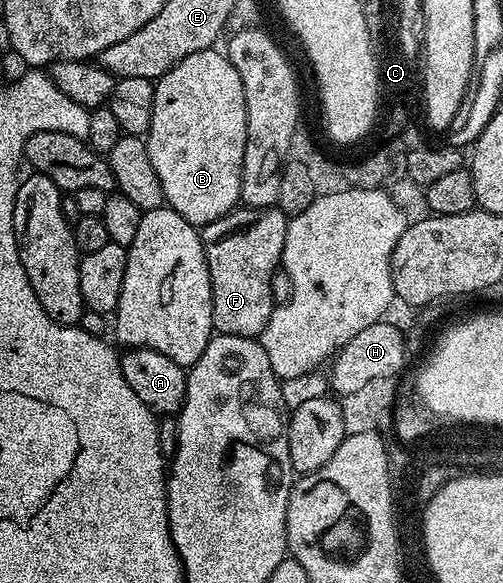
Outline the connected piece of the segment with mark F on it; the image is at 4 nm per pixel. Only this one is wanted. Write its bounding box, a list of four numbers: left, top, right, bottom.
[201,205,288,339]

